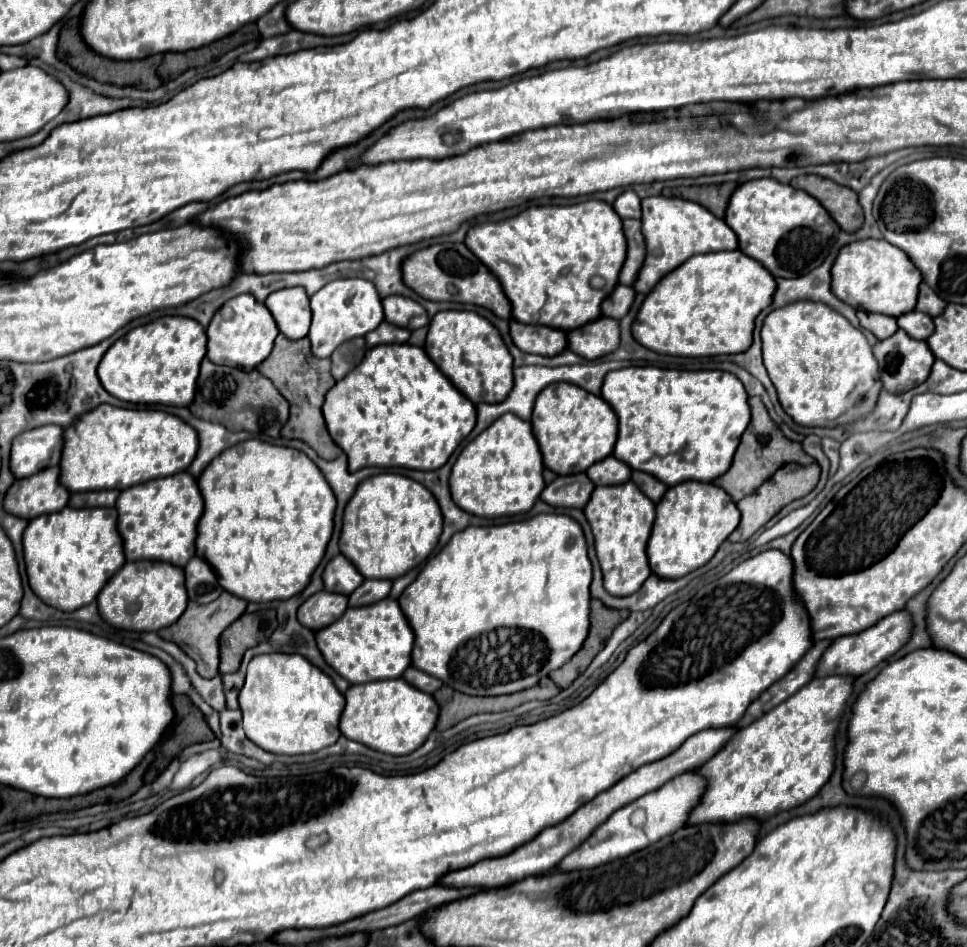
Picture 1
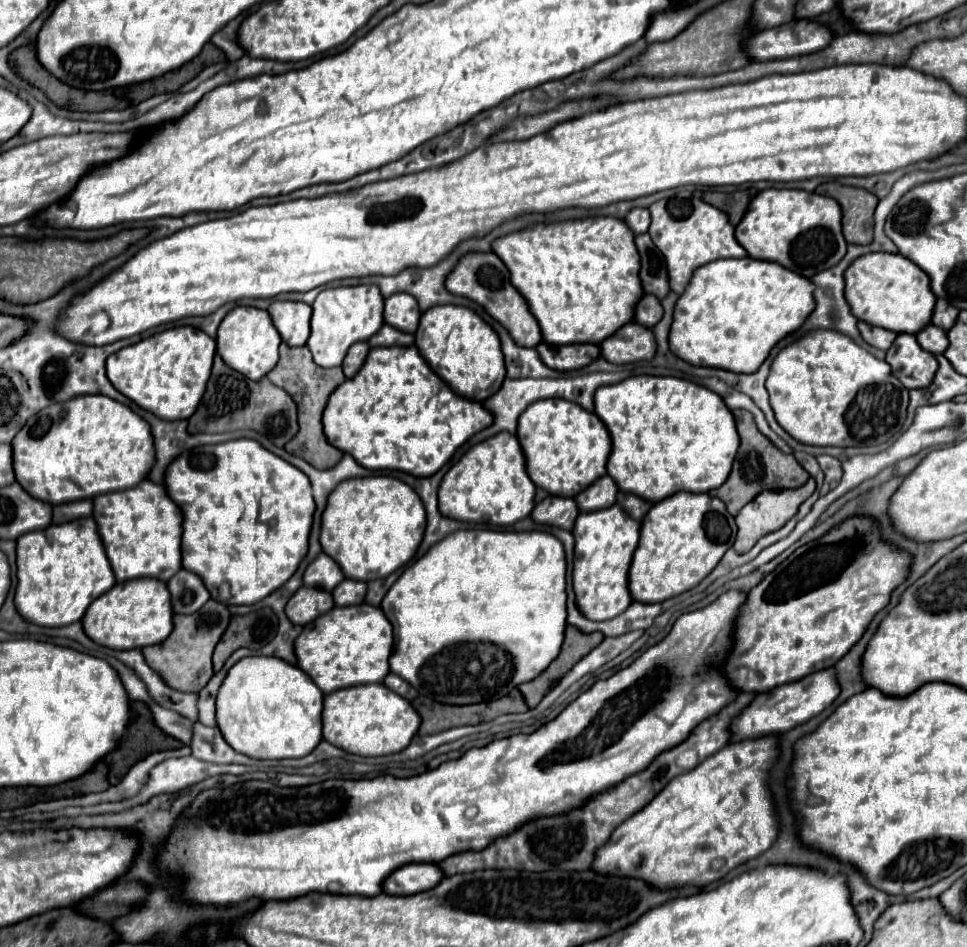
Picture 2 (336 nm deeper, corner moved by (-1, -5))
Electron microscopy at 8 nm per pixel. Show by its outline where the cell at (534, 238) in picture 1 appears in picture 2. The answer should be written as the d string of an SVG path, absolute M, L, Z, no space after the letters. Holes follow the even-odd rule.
M587 217L567 219L557 223L537 223L517 233L509 233L493 241L493 253L505 263L511 273L511 283L527 301L535 315L545 343L601 343L613 331L623 327L633 317L633 307L643 295L639 281L639 255L635 235L629 227L615 217Z

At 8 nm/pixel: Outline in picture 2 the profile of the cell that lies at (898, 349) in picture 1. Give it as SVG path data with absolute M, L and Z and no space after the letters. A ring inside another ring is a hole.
M909 333L897 335L893 345L887 349L885 361L891 365L893 375L907 389L927 387L933 381L933 375L937 371L935 357L923 351L915 335L909 335Z

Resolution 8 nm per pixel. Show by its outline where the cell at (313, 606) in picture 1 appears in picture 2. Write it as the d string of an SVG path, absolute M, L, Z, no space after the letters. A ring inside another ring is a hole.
M301 587L287 603L285 613L291 623L295 625L307 625L313 619L325 615L335 607L331 593L313 589L313 587Z

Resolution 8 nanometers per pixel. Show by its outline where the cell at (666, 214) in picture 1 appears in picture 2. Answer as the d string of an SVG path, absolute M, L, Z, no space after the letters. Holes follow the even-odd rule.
M697 197L681 199L661 199L649 207L651 211L651 227L649 235L655 243L655 247L663 253L669 273L669 287L673 293L681 295L685 285L689 283L693 269L707 265L709 261L717 261L723 257L745 257L747 251L735 241L735 229L729 223L729 217L715 209L713 205L707 205L705 201Z

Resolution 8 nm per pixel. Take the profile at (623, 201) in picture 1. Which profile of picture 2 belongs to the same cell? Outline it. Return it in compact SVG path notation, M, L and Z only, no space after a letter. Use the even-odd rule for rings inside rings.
M635 207L627 213L625 217L625 223L629 225L629 229L639 235L639 233L647 233L649 229L649 223L651 223L651 217L649 217L649 209L641 209L641 207Z

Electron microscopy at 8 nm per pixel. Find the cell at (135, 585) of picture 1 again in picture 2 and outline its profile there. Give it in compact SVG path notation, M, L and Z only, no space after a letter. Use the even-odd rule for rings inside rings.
M153 577L117 583L113 589L109 589L89 605L81 621L85 633L95 643L111 649L133 649L161 643L173 631L173 609L167 583Z

